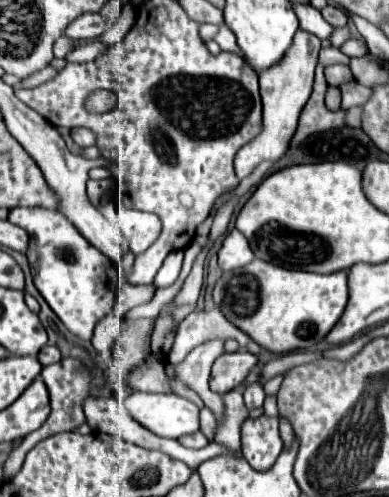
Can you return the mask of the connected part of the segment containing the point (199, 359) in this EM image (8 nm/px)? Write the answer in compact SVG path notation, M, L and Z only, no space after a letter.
M212 339L204 345L198 345L192 351L192 355L188 355L186 361L182 361L182 365L178 365L178 379L184 381L190 389L194 389L202 397L204 405L214 411L216 417L218 413L222 413L222 397L210 391L208 377L214 359L220 357L222 353L224 353L224 341Z

